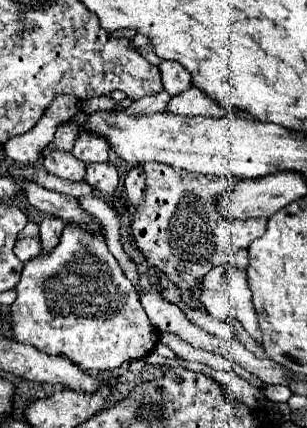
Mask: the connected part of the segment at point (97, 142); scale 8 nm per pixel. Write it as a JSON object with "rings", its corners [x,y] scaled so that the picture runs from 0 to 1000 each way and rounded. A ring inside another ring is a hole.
{"rings":[[[270,306],[270,311],[257,311],[257,320],[244,329],[238,362],[277,381],[322,381],[322,376],[349,371],[355,348],[362,343],[355,343],[355,329],[342,329],[342,315]]]}

